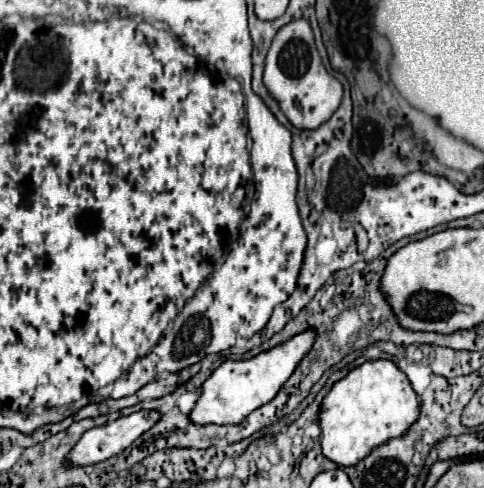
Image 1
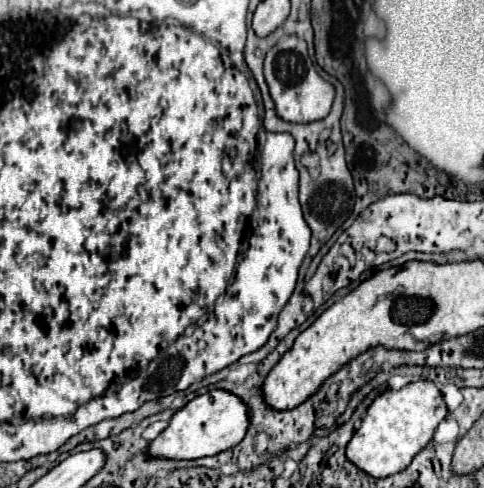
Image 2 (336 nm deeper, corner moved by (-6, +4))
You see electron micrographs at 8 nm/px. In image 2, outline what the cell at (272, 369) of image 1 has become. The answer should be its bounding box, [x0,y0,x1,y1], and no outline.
[150,390,250,460]

